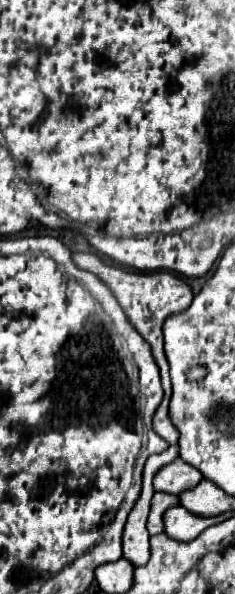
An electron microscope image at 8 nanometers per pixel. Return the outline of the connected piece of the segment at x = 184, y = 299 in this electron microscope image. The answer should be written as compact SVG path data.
M74 254L74 262L78 268L88 270L92 274L96 274L114 294L114 298L118 300L118 304L122 306L126 318L132 322L132 326L140 332L140 336L150 344L152 354L156 358L156 364L160 368L160 376L162 376L162 388L164 388L164 400L160 402L160 408L156 410L154 418L152 418L152 426L154 432L158 436L162 436L168 444L176 444L178 442L178 432L172 426L170 418L168 418L168 402L172 396L172 386L170 386L170 376L168 376L168 362L164 356L164 340L162 340L162 324L170 314L178 314L184 312L190 304L192 304L192 290L186 282L182 282L180 278L176 278L170 272L154 272L154 274L142 274L142 272L128 272L116 266L108 266L104 264L96 254Z

